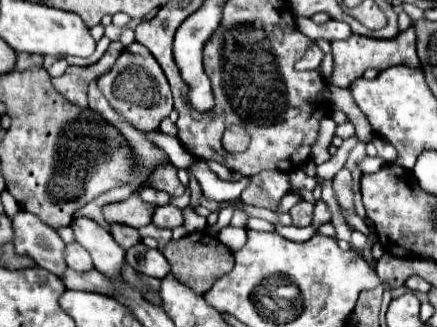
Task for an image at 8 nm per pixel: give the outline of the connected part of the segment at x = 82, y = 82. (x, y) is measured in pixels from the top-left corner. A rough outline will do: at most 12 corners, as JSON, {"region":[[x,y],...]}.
{"region":[[111,42],[97,64],[69,66],[53,78],[55,90],[87,108],[89,82],[115,64],[125,46]]}

